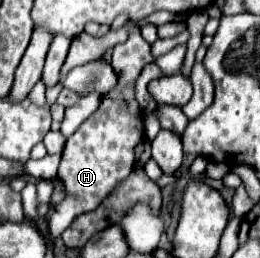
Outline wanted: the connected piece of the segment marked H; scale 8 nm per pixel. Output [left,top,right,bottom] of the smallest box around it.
[48,26,152,240]

